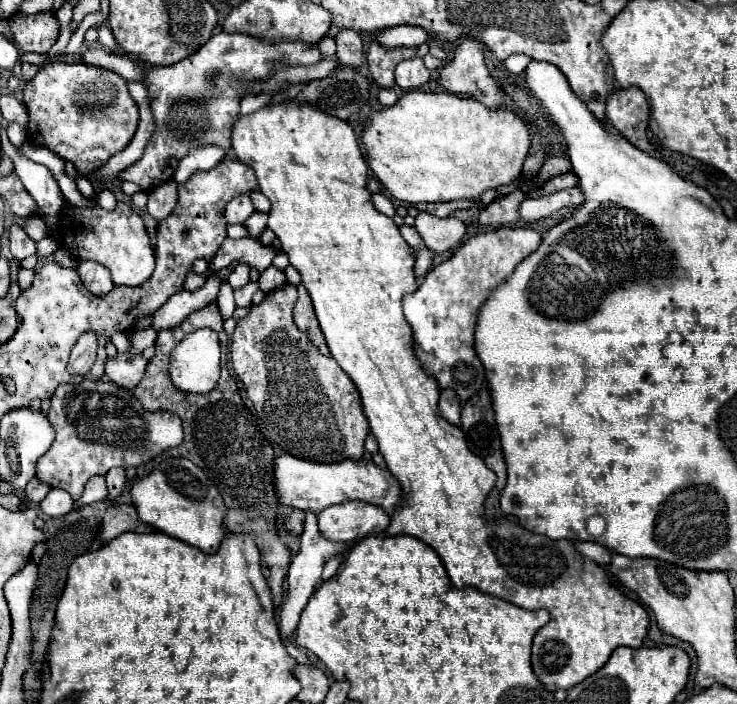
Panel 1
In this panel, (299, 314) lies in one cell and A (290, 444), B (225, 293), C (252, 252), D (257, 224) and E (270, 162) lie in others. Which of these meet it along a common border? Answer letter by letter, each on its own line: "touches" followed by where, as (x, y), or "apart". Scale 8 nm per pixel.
A: touches (300, 328)
B: apart
C: apart
D: apart
E: touches (316, 317)

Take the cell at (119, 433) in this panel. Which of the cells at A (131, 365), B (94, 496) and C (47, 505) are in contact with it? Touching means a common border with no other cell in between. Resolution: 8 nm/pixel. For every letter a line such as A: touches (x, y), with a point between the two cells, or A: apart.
A: touches (118, 384)
B: touches (85, 484)
C: touches (67, 491)

